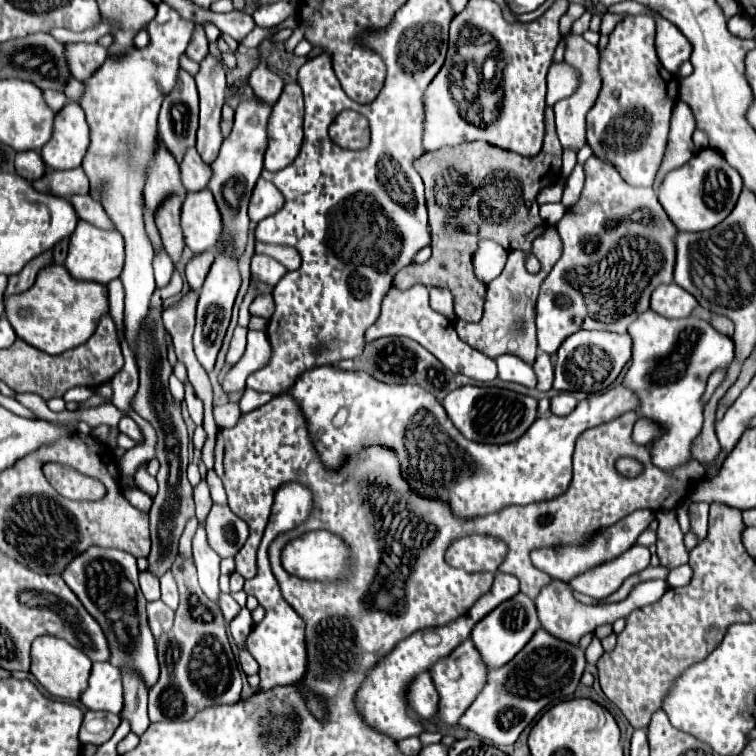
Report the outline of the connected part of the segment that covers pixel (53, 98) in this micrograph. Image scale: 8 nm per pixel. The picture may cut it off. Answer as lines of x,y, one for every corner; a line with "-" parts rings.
46,89
44,91
44,101
48,103
48,107
54,111
54,113
58,113
64,105
66,105
66,95
64,93
56,93
56,91
52,91
52,89

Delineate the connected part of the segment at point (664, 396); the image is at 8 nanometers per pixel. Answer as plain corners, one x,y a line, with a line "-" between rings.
654,311
642,313
628,327
628,333
634,341
634,353
624,385
640,397
640,409
636,409
636,413
664,427
664,435
652,443
652,463
660,469
674,469
690,459
690,445
702,429
702,395
706,381
714,371
732,363
734,343
696,315
666,319

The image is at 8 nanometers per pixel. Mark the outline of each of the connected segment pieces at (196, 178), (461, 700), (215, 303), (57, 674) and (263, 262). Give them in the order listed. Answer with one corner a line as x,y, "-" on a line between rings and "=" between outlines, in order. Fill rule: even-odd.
186,149
182,163
180,163
180,177
182,177
182,185
188,191
200,191
208,185
208,175
210,173
210,165
206,165
200,155
196,153
196,149
=
470,639
464,641
462,645
458,645
450,655
436,661
430,669
434,687
436,687
438,697
440,697
436,719
440,719
448,725
456,725
456,721
462,717
464,709
468,709
468,705
476,699
476,693
480,693
480,689
484,687
486,673
488,673
488,669
484,669
484,663
480,661
480,655
476,653
476,647
472,645
=
216,257
206,281
200,289
200,299
198,299
198,313
196,313
196,331
194,331
194,353
200,361
200,365
206,371
214,369
218,351
222,347
230,315
232,315
232,305
236,299
236,293
240,289
240,273
238,273
238,261
232,261
232,257
=
54,635
36,637
32,643
30,657
32,657
30,673
50,695
68,699
68,701
76,701
80,697
80,693
88,687
88,673
90,673
92,661
88,661
88,657
84,653
80,653
80,649
74,649
64,639
54,637
=
255,253
251,259
252,277
264,285
274,287
286,275
286,271
288,269
284,265
266,255

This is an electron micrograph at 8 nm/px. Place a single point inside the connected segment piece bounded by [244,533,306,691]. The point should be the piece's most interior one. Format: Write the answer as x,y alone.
277,642

